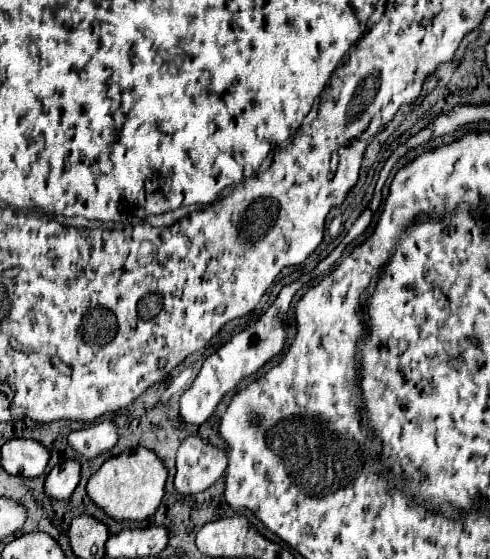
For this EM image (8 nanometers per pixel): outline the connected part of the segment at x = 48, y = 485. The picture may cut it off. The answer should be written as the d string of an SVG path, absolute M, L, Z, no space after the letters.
M65 460L57 464L45 478L45 496L51 500L67 500L79 484L79 462Z

